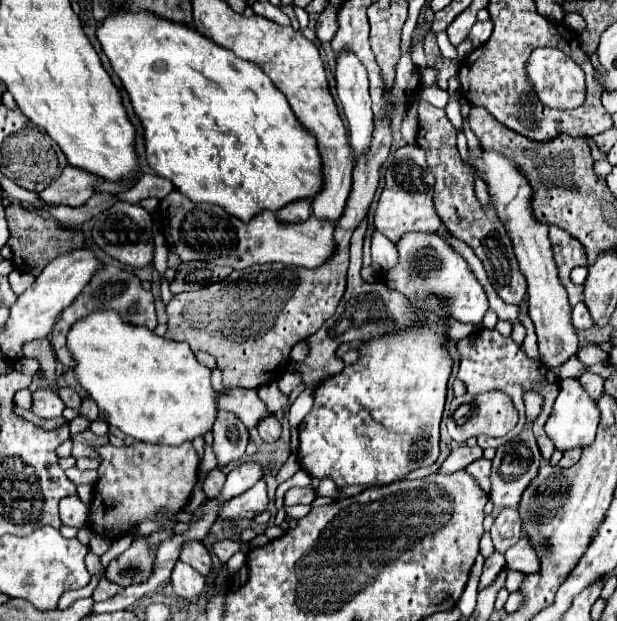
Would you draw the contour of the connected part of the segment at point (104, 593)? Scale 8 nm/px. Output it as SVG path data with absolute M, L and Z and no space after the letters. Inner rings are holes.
M109 581L109 587L97 587L95 591L93 591L93 599L95 601L105 601L105 599L111 599L111 595L115 595L117 591L121 591L123 587L119 587L119 585L115 585L113 581Z

